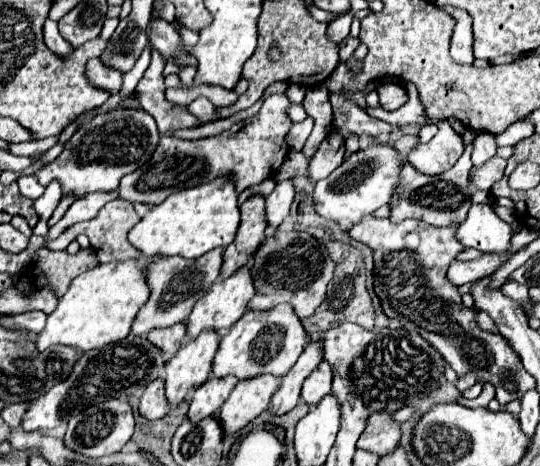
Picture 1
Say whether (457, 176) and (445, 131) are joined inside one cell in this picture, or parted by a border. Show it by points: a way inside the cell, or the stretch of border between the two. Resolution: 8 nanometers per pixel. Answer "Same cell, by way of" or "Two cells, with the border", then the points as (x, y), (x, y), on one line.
Two cells, with the border (406, 159), (419, 172), (438, 176), (443, 174), (443, 172), (448, 172), (457, 163), (457, 160), (463, 155), (464, 147)

